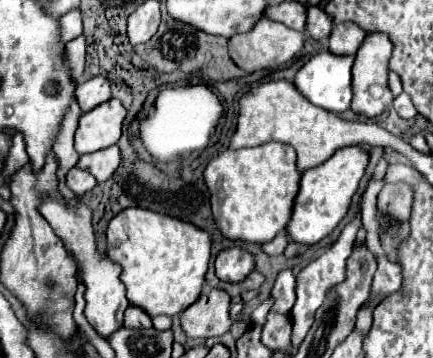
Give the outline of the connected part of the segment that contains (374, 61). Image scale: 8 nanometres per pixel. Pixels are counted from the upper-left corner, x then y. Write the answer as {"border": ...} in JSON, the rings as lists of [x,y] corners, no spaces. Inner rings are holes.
{"border":[[[383,32],[367,34],[361,48],[357,50],[353,64],[353,104],[351,110],[355,114],[375,118],[381,116],[387,108],[393,106],[393,94],[389,88],[389,58],[393,52],[393,42]]]}

